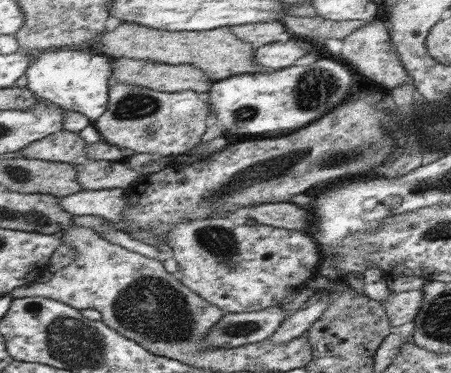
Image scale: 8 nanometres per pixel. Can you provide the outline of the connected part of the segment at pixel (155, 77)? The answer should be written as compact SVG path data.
M124 57L112 59L111 65L111 84L130 83L165 93L195 91L207 94L214 87L214 81L192 65L167 65Z

